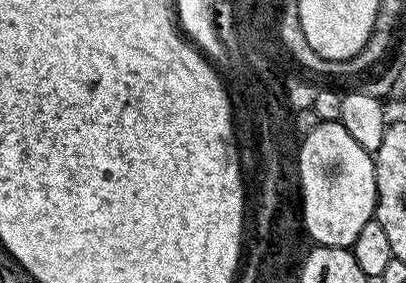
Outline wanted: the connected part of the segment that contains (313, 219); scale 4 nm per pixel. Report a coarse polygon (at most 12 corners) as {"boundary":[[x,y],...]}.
{"boundary":[[340,121],[302,136],[295,177],[313,243],[353,246],[377,203],[374,154]]}

